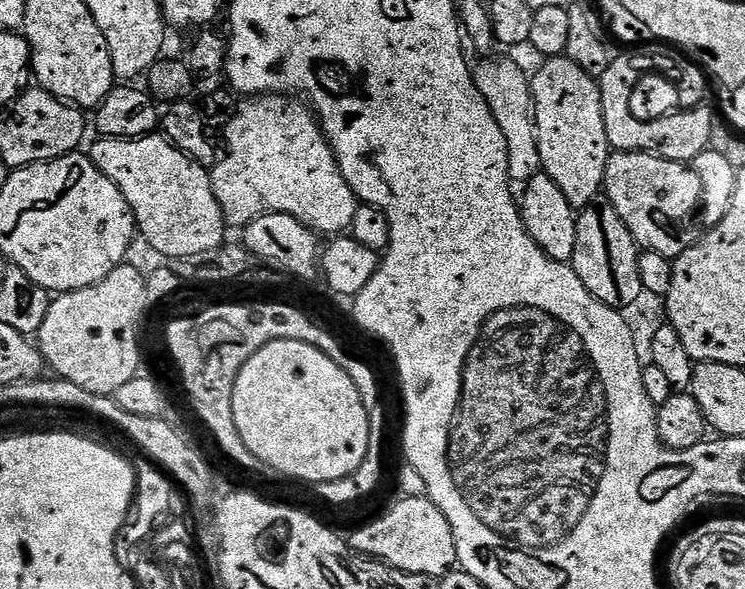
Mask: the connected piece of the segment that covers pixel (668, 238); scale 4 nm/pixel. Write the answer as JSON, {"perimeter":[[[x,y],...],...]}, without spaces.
{"perimeter":[[[613,151],[606,162],[606,178],[602,189],[603,195],[618,210],[618,218],[626,222],[626,230],[641,249],[657,252],[669,258],[680,256],[698,239],[698,232],[692,229],[688,219],[693,219],[700,206],[702,186],[698,186],[698,174],[687,164],[678,160],[667,160],[651,152],[618,152]]]}

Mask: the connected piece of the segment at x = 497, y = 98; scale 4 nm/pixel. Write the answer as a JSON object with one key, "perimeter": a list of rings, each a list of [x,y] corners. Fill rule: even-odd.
{"perimeter":[[[508,56],[494,57],[483,59],[486,61],[475,67],[473,76],[479,92],[486,98],[495,121],[506,137],[509,179],[516,184],[525,184],[541,171],[541,155],[538,154],[535,121],[531,111],[531,81]]]}

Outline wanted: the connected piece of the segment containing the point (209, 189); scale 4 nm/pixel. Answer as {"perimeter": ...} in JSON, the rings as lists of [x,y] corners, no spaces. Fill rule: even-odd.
{"perimeter":[[[163,135],[139,136],[133,140],[100,138],[90,158],[126,198],[136,219],[139,235],[169,261],[191,260],[215,254],[226,243],[222,206],[214,194],[209,169],[191,160]]]}

